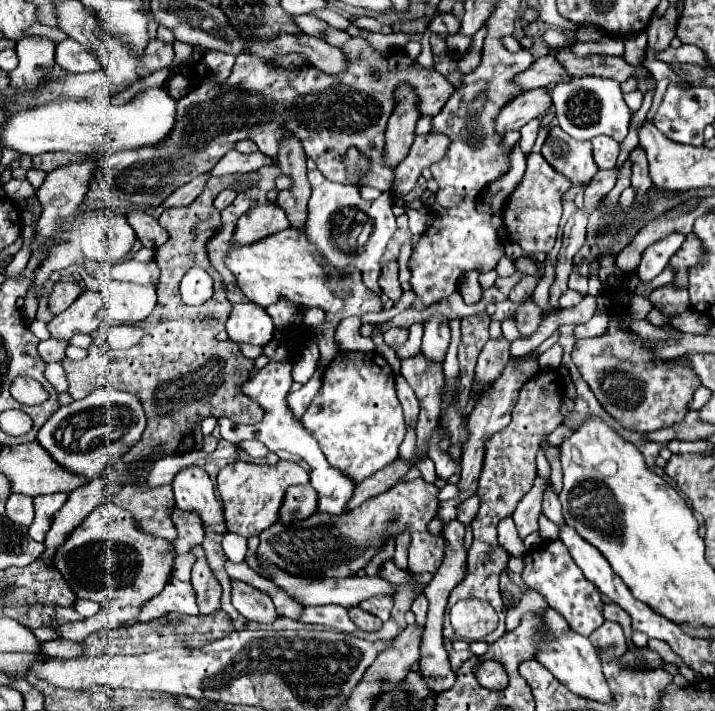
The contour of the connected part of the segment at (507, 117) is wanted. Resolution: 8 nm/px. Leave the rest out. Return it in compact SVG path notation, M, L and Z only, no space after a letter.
M547 89L525 91L501 111L501 115L497 117L497 131L507 133L511 129L521 129L531 119L541 119L551 107L551 103L553 101Z

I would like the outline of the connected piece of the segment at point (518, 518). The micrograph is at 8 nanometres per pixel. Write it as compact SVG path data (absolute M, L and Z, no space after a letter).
M537 477L531 491L519 501L515 513L513 513L513 521L515 521L515 527L519 531L519 535L525 539L529 533L537 531L539 529L539 515L543 513L543 507L541 507L541 501L543 501L543 495L545 491L549 489L549 479L543 479L543 477Z

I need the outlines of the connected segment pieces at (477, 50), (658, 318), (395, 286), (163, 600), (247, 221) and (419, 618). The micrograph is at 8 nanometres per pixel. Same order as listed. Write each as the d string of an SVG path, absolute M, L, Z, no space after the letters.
M482 27L473 35L473 47L471 47L471 51L469 51L463 59L457 61L457 69L459 69L461 73L471 73L481 62L483 42L485 41L486 34L486 28Z
M653 307L647 315L647 320L655 326L667 325L675 316L665 316L657 308Z
M389 261L387 265L381 267L381 277L379 277L379 287L383 293L387 293L387 297L397 303L401 297L401 283L397 279L399 275L399 263L397 261Z
M169 575L165 589L146 603L149 609L157 610L157 617L163 617L171 611L185 615L199 615L197 597L191 583L183 583L177 577Z
M257 205L239 217L231 243L239 247L251 245L283 229L287 229L287 223L283 223L283 209L279 205Z
M419 595L419 597L413 601L411 611L415 613L415 625L423 627L423 625L425 625L425 615L427 615L427 599L425 599L425 595Z

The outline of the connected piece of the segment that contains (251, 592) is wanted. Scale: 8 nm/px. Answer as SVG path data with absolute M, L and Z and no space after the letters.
M231 581L231 585L233 585L233 595L231 595L233 599L231 601L233 601L235 609L245 619L267 625L279 617L269 595L257 591L255 587L251 587L243 581Z

